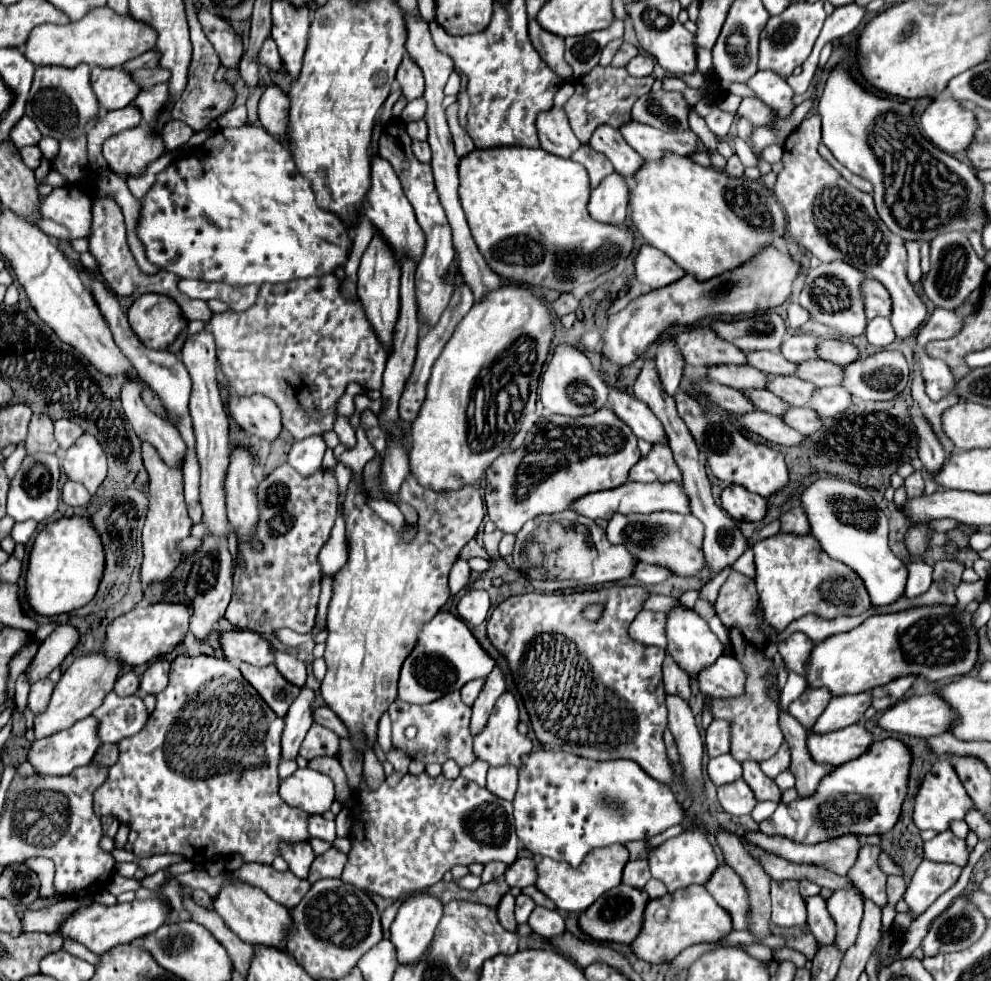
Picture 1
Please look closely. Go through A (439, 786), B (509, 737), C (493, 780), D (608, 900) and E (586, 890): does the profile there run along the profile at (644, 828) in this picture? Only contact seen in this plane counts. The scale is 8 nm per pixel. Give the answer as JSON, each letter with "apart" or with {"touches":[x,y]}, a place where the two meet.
{"A":{"touches":[514,823]},"B":{"touches":[522,759]},"C":{"touches":[517,785]},"D":"apart","E":{"touches":[583,858]}}

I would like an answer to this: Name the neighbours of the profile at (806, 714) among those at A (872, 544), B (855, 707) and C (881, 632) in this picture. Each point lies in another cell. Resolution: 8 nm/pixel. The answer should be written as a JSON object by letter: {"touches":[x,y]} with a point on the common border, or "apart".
{"A":"apart","B":{"touches":[822,713]},"C":{"touches":[825,689]}}

